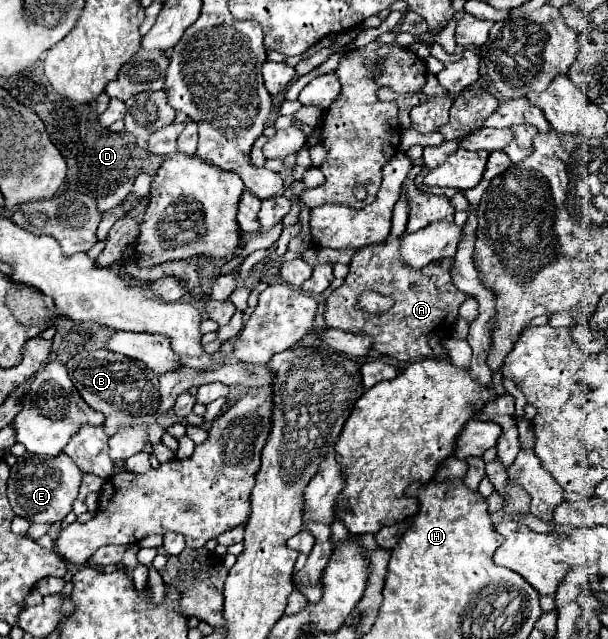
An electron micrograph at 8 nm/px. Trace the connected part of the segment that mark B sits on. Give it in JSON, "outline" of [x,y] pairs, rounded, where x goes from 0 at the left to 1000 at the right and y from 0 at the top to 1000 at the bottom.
{"outline":[[[158,548],[132,551],[109,567],[109,576],[118,601],[145,635],[174,651],[171,673],[178,682],[188,682],[201,667],[243,667],[257,660],[263,635],[260,588],[240,570],[181,548]]]}

